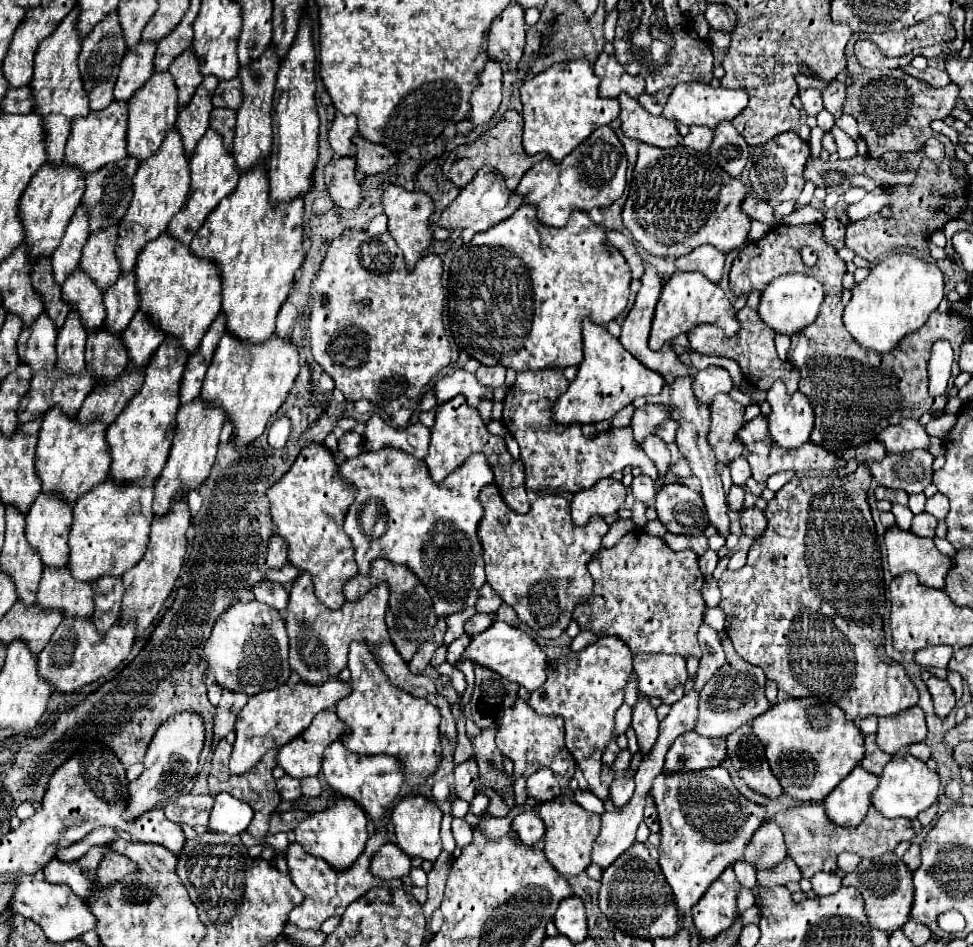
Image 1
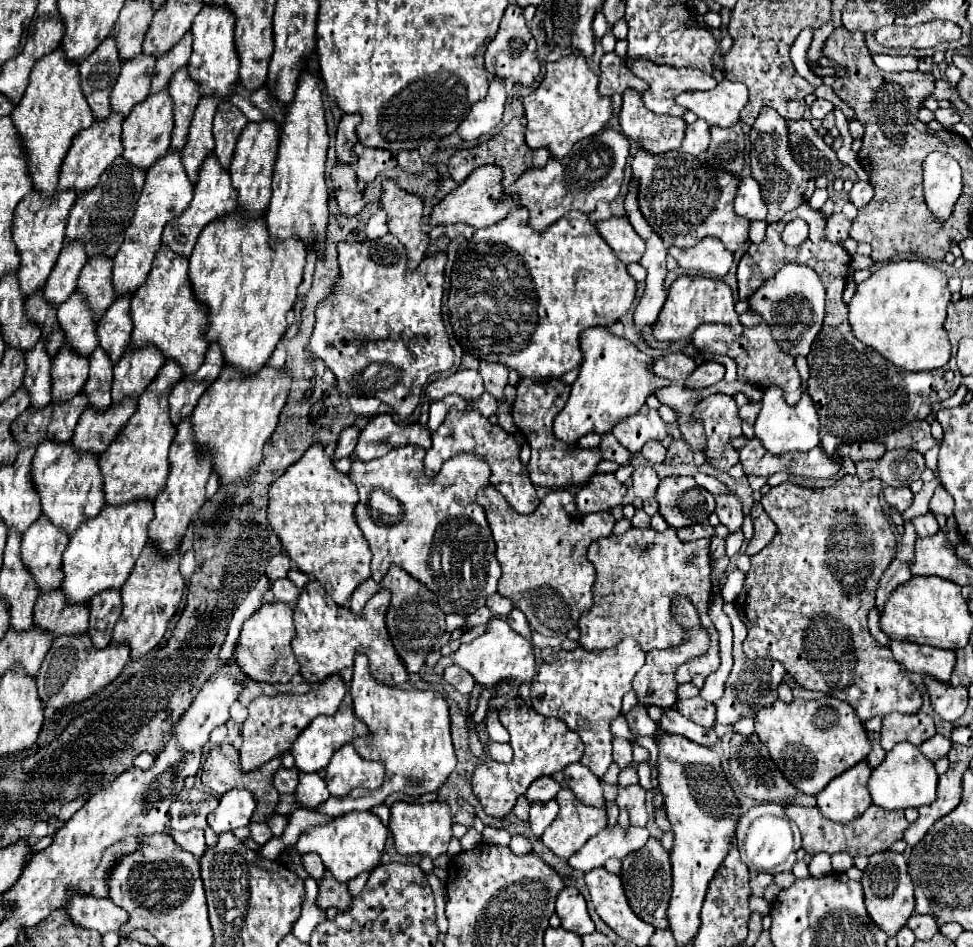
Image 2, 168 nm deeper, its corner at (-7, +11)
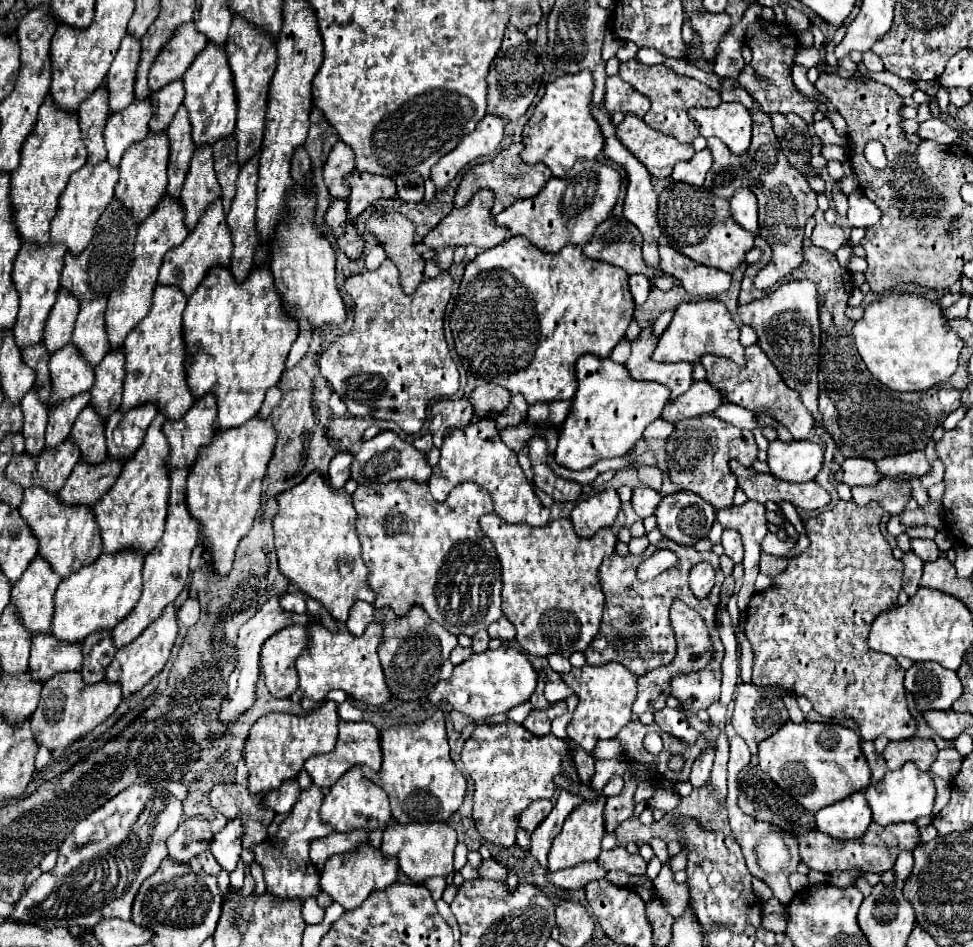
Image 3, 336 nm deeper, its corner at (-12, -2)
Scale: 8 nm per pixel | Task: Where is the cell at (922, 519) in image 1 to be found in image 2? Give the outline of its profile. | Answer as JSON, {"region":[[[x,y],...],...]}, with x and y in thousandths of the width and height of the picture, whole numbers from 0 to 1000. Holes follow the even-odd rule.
{"region":[[[953,542],[953,544],[949,544],[949,546],[940,546],[940,548],[936,548],[936,552],[940,554],[945,567],[955,567],[955,565],[965,563],[963,548],[961,548],[957,542]]]}

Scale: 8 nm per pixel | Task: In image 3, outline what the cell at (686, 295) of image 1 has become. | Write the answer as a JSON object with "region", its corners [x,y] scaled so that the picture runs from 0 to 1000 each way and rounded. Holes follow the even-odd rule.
{"region":[[[713,317],[713,319],[701,319],[689,344],[682,348],[682,353],[676,359],[676,365],[670,374],[674,382],[717,382],[721,374],[736,374],[746,376],[754,380],[756,384],[765,386],[765,365],[758,359],[758,344],[754,342],[748,325],[744,319],[738,317]]]}

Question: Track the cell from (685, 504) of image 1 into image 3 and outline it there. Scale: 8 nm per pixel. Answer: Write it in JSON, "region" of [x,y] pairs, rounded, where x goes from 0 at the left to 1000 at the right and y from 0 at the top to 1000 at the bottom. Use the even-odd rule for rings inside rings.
{"region":[[[707,517],[682,524],[672,543],[680,566],[703,577],[726,568],[736,549],[734,534]]]}

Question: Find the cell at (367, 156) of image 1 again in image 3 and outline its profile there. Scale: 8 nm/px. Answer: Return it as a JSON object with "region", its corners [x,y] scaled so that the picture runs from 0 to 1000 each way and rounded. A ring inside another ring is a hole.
{"region":[[[364,180],[358,184],[360,207],[358,207],[358,228],[364,232],[388,209],[405,209],[407,194],[403,188],[391,188],[391,184],[370,184]]]}

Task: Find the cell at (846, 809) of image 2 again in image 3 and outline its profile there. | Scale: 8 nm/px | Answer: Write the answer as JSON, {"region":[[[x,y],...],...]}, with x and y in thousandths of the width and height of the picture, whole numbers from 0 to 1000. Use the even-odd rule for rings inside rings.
{"region":[[[888,834],[839,857],[839,874],[861,887],[884,885],[894,868],[896,857],[888,843]]]}

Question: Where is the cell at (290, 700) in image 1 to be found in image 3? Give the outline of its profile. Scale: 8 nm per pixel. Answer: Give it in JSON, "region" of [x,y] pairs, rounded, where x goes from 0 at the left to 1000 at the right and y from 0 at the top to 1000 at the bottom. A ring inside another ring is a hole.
{"region":[[[333,741],[329,748],[325,748],[323,754],[302,756],[302,754],[290,754],[280,752],[261,762],[257,769],[253,788],[251,788],[251,800],[255,809],[255,834],[259,838],[275,836],[280,832],[286,832],[292,824],[304,822],[304,817],[312,811],[312,803],[325,796],[337,796],[343,792],[345,777],[347,777],[347,743],[345,741]]]}

